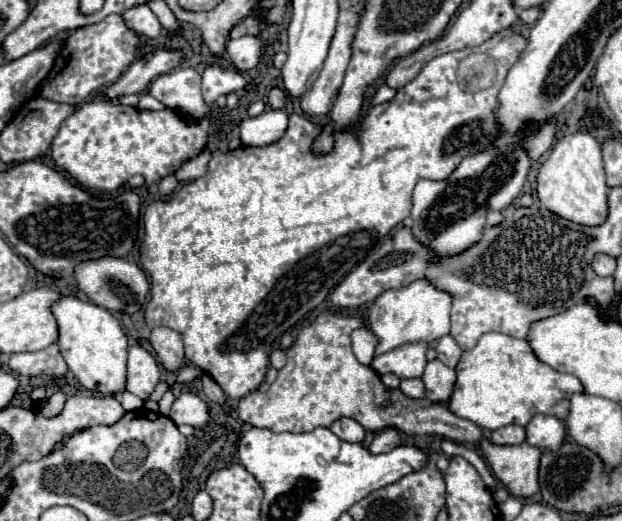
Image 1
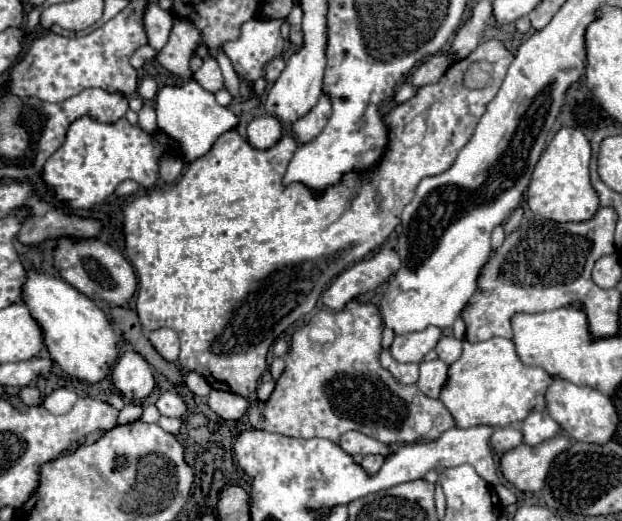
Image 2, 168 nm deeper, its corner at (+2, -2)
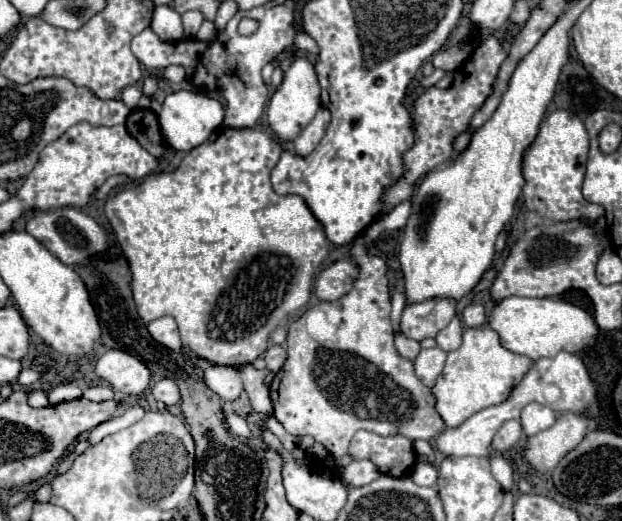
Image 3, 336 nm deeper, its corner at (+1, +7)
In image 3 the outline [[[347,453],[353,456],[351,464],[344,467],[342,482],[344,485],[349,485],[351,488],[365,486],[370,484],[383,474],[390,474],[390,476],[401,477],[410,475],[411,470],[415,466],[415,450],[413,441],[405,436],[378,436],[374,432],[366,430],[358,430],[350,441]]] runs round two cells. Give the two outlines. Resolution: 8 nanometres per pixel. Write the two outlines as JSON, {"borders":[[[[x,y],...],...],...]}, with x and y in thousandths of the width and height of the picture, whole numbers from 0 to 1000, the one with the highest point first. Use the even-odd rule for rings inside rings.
{"borders":[[[[579,823],[563,846],[558,869],[572,883],[600,883],[611,908],[633,916],[659,912],[667,894],[664,846],[651,837],[617,839]]],[[[584,879],[580,883],[568,881],[564,891],[553,896],[550,925],[564,937],[587,933],[595,929],[611,914],[608,893],[600,883]]]]}

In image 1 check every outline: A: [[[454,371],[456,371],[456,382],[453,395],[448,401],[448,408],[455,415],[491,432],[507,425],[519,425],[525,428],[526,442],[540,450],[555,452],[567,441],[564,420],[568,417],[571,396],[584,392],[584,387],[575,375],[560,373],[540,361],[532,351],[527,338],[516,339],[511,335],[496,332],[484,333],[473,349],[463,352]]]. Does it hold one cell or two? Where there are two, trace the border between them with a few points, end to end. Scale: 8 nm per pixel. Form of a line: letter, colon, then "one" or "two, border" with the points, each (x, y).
A: two, border (563, 420), (552, 414), (538, 413), (526, 423), (525, 427)

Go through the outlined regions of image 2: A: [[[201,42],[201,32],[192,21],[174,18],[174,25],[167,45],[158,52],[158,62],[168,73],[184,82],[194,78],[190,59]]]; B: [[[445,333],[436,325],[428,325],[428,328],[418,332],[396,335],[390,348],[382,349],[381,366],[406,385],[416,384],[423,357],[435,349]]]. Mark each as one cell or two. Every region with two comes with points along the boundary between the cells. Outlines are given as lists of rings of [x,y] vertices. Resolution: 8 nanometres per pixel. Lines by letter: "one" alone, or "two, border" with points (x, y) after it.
A: one
B: two, border (390, 348), (390, 353), (397, 360), (401, 362), (417, 362), (419, 364)

